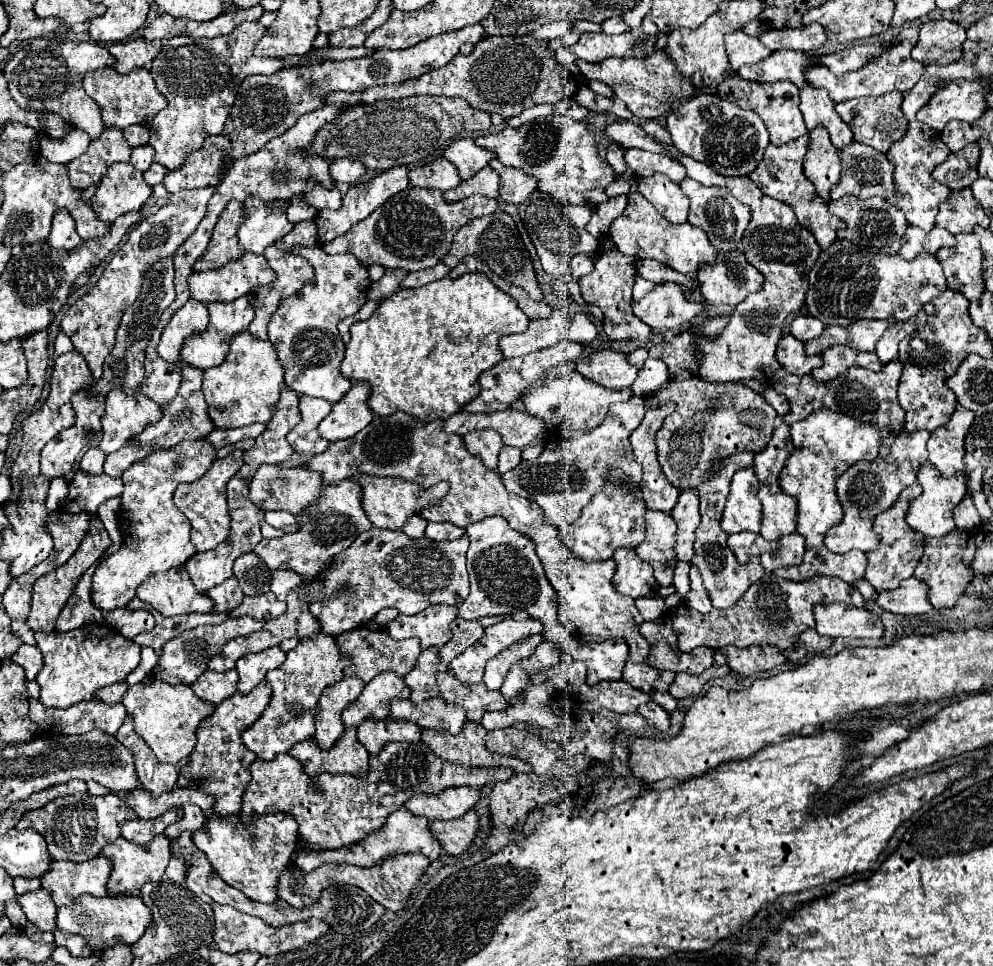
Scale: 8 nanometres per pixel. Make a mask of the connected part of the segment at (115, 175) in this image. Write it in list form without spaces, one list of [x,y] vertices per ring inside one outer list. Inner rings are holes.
[[[113,163],[101,179],[91,199],[91,207],[101,221],[111,223],[127,211],[141,209],[149,195],[151,187],[143,181],[141,171],[131,163]]]

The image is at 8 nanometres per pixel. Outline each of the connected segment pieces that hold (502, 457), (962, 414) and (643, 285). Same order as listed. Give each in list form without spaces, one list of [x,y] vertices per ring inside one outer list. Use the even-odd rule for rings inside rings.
[[[505,445],[501,449],[501,453],[499,453],[499,469],[497,469],[497,473],[503,475],[505,471],[513,469],[519,461],[521,461],[521,449],[511,447],[511,445]]]
[[[957,405],[953,411],[953,417],[941,425],[941,429],[935,429],[927,441],[929,461],[941,471],[943,477],[953,475],[959,469],[965,469],[965,435],[973,423],[975,413],[971,409],[965,409]]]
[[[641,275],[635,277],[635,285],[633,285],[633,297],[643,297],[645,293],[651,291],[651,287],[655,285],[655,282],[645,281]]]

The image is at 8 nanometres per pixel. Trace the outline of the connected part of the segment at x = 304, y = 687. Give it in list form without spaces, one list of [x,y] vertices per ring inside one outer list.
[[[323,631],[315,639],[301,639],[295,649],[287,653],[287,659],[281,667],[267,673],[267,683],[273,687],[273,697],[261,719],[243,733],[243,743],[259,759],[271,761],[279,751],[287,753],[297,741],[311,739],[315,733],[315,705],[321,691],[343,679],[343,669],[347,661],[337,649],[337,643],[331,635]]]

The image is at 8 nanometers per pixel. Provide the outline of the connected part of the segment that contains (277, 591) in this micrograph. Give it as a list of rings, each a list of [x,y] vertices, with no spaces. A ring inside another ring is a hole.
[[[277,569],[277,571],[272,571],[271,575],[270,590],[280,601],[284,600],[285,596],[292,589],[298,587],[303,582],[302,577],[290,569]]]

